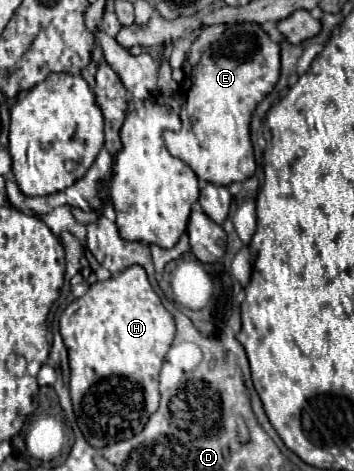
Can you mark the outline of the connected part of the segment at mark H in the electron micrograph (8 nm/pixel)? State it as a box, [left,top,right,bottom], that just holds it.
[59,266,175,448]

